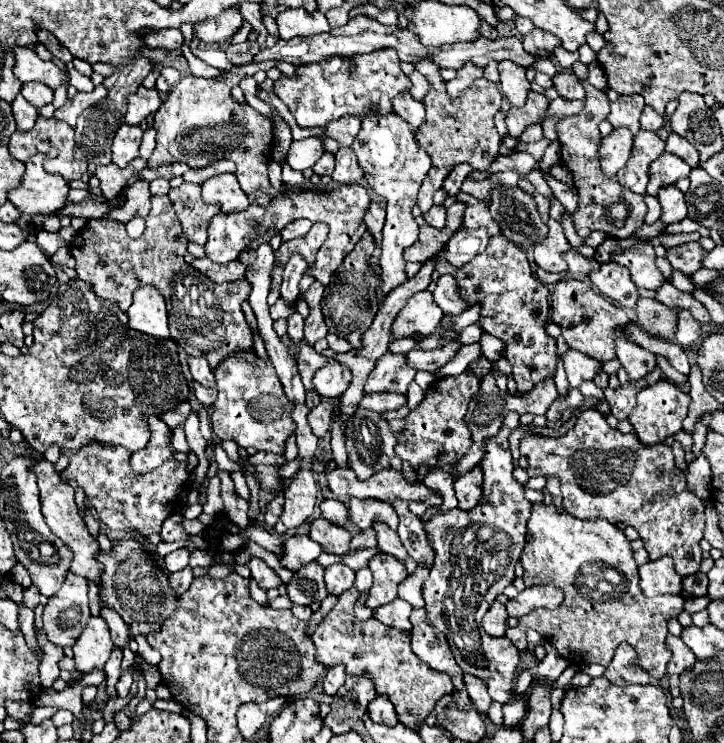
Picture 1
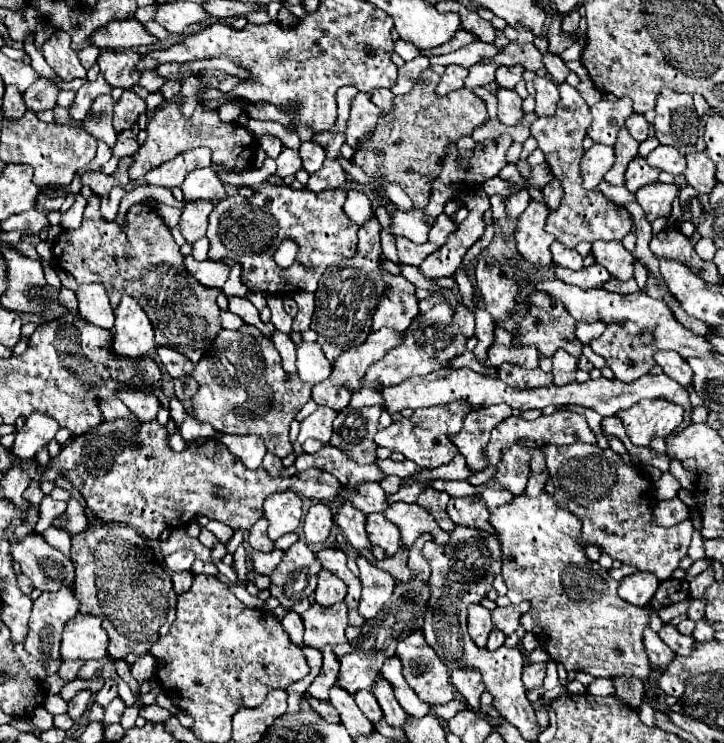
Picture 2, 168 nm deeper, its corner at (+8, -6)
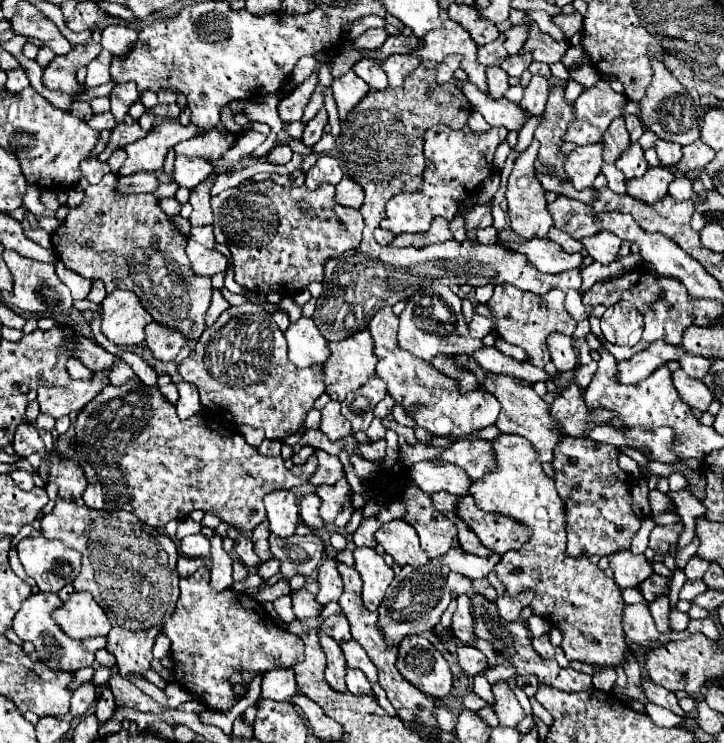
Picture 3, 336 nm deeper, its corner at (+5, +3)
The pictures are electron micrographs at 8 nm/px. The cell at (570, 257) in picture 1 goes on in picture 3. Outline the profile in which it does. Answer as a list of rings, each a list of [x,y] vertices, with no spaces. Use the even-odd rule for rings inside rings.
[[[551,227],[551,229],[549,229],[549,233],[547,233],[547,237],[549,237],[551,241],[559,243],[559,245],[561,245],[561,247],[563,247],[567,253],[581,253],[581,249],[583,249],[581,241],[577,241],[577,239],[569,237],[567,233],[559,231],[557,227]]]

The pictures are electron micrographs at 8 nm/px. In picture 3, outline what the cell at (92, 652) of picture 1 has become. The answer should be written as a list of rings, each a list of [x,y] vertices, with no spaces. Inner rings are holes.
[[[73,593],[63,609],[55,609],[53,617],[71,639],[79,641],[89,637],[105,637],[111,629],[105,611],[95,603],[91,593]]]

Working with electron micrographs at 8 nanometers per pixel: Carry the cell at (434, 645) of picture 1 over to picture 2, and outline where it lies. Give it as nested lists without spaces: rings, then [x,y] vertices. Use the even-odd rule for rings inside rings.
[[[412,632],[398,642],[396,656],[402,662],[402,674],[416,696],[426,704],[446,704],[454,698],[450,672],[438,654],[424,642],[422,632]]]

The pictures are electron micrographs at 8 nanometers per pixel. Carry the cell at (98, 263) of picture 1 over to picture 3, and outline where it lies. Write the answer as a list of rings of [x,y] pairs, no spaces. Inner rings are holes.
[[[109,173],[97,185],[89,185],[85,189],[83,203],[75,209],[69,209],[67,219],[59,225],[59,229],[51,235],[55,255],[65,263],[67,269],[79,273],[85,279],[101,279],[105,283],[107,293],[115,289],[133,291],[143,307],[153,315],[153,319],[165,327],[177,329],[187,339],[197,341],[205,331],[205,313],[211,305],[211,277],[199,277],[193,273],[189,257],[185,255],[185,239],[171,225],[169,217],[161,211],[159,201],[151,193],[140,193],[119,197],[113,193],[115,175]]]

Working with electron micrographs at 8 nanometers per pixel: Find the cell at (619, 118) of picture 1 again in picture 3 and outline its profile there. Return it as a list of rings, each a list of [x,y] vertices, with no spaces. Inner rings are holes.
[[[597,81],[593,87],[585,89],[575,101],[575,123],[569,125],[565,141],[587,145],[599,143],[615,117],[623,115],[627,99],[615,93],[607,81]]]

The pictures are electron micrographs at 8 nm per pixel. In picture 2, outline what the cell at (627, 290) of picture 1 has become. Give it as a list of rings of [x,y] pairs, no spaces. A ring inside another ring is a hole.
[[[554,264],[554,276],[558,280],[562,280],[566,284],[574,284],[582,290],[598,288],[598,286],[602,286],[602,282],[612,280],[612,274],[608,274],[608,270],[604,270],[604,266],[600,266],[600,264],[592,264],[588,268],[580,268],[580,270],[570,270],[570,268]]]

